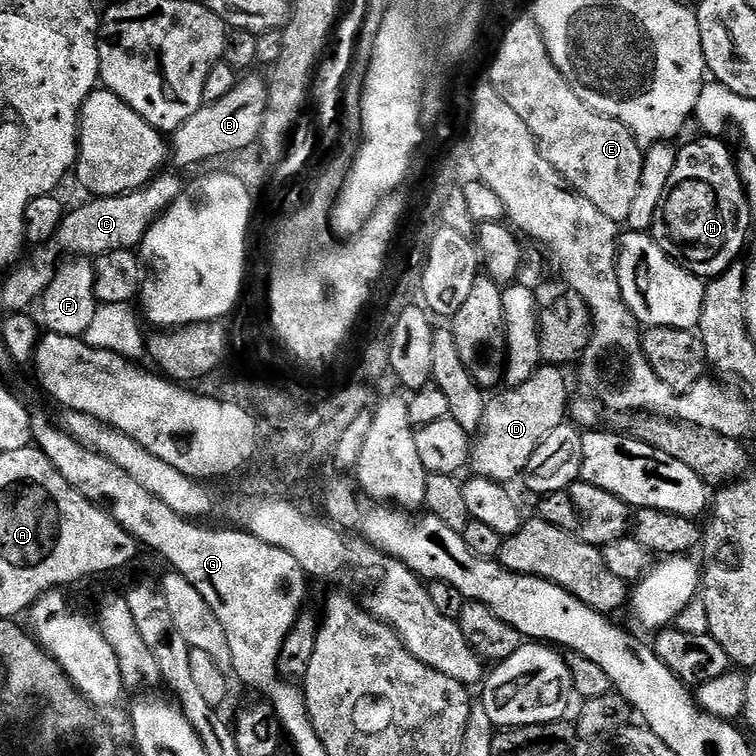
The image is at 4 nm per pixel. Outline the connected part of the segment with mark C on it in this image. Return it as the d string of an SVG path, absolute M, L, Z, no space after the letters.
M161 174L137 192L130 192L126 196L92 198L89 199L89 204L84 204L73 212L71 209L58 226L56 237L43 250L37 251L40 253L33 260L25 259L17 263L5 275L9 275L4 280L5 306L12 308L8 310L16 314L27 313L28 307L43 297L50 282L56 277L58 265L65 258L95 258L105 256L107 252L139 249L145 234L168 211L169 206L180 197L185 188L186 184L178 177Z

